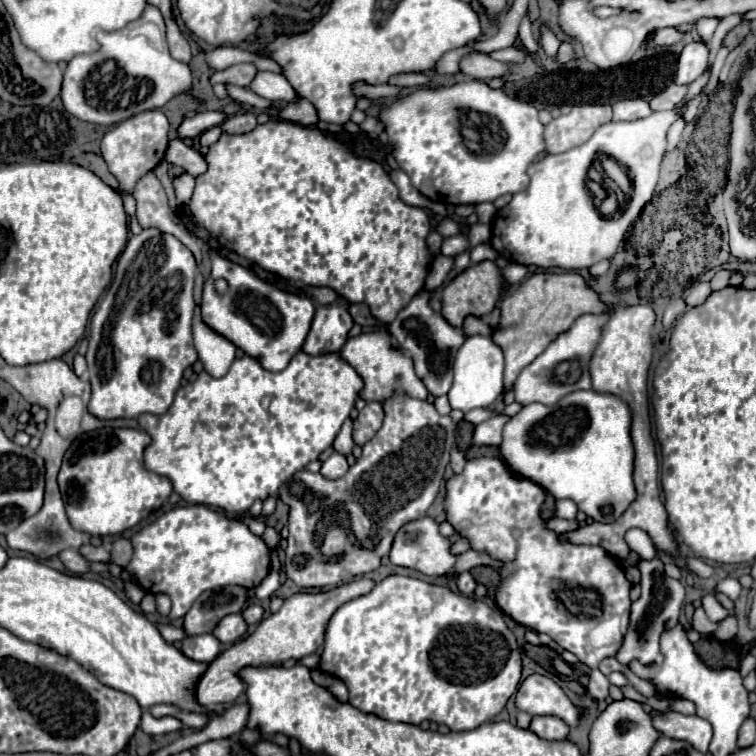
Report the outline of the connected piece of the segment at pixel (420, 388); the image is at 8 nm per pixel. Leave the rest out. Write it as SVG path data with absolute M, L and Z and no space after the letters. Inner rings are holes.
M364 333L358 337L350 337L344 347L340 349L342 359L346 359L356 373L364 379L364 389L362 389L362 399L366 401L384 401L390 397L394 391L406 391L410 397L426 399L428 391L424 383L416 377L412 359L408 359L402 351L394 349L390 343L390 337L386 333Z

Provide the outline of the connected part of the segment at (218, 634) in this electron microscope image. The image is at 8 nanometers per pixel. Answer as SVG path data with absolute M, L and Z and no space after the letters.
M232 613L232 615L226 615L212 631L212 635L222 641L222 643L234 643L238 641L242 635L246 633L246 623L242 619L240 613Z

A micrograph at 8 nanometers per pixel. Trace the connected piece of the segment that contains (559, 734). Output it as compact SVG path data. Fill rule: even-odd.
M532 717L528 729L546 741L560 741L568 735L568 725L558 717Z

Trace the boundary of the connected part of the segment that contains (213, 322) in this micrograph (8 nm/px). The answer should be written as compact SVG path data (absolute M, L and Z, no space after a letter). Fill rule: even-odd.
M212 255L212 273L202 287L200 317L214 333L232 341L264 369L282 371L292 355L300 351L308 335L314 317L314 305L308 296L282 291L256 277L252 271ZM218 279L228 283L228 291L224 295L220 295L214 287Z

